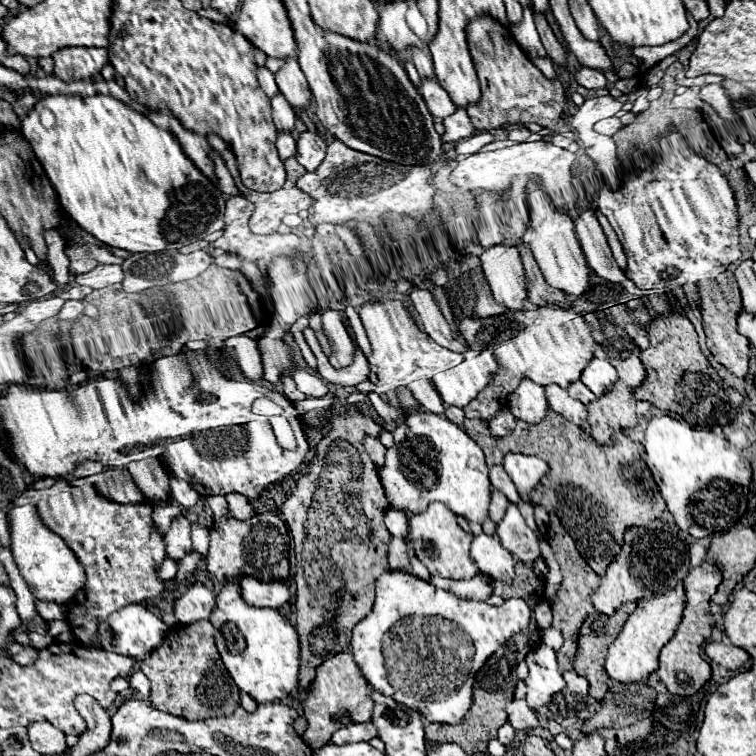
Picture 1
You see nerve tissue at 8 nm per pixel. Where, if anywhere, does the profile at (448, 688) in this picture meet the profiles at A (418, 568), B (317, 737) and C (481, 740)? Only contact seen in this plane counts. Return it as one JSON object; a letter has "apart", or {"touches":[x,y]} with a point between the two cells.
{"A":{"touches":[418,577]},"B":{"touches":[360,669]},"C":{"touches":[473,685]}}

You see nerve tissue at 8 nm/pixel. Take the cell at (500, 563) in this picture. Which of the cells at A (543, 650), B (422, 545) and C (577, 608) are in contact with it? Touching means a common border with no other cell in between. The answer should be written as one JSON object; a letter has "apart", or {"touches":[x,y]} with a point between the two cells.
{"A":"apart","B":{"touches":[471,557]},"C":"apart"}

